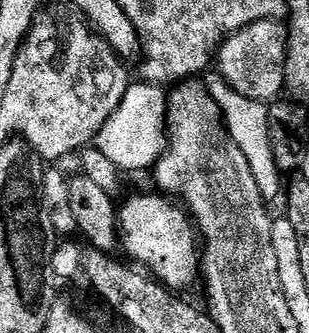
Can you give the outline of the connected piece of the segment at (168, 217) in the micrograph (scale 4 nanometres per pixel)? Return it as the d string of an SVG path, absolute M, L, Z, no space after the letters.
M146 192L143 196L134 196L126 205L121 205L118 214L120 248L131 256L129 259L135 265L148 270L149 275L153 276L158 283L166 285L175 294L182 294L185 293L182 292L185 288L192 287L194 283L197 285L200 280L200 237L185 207L179 206L165 194L151 192Z

